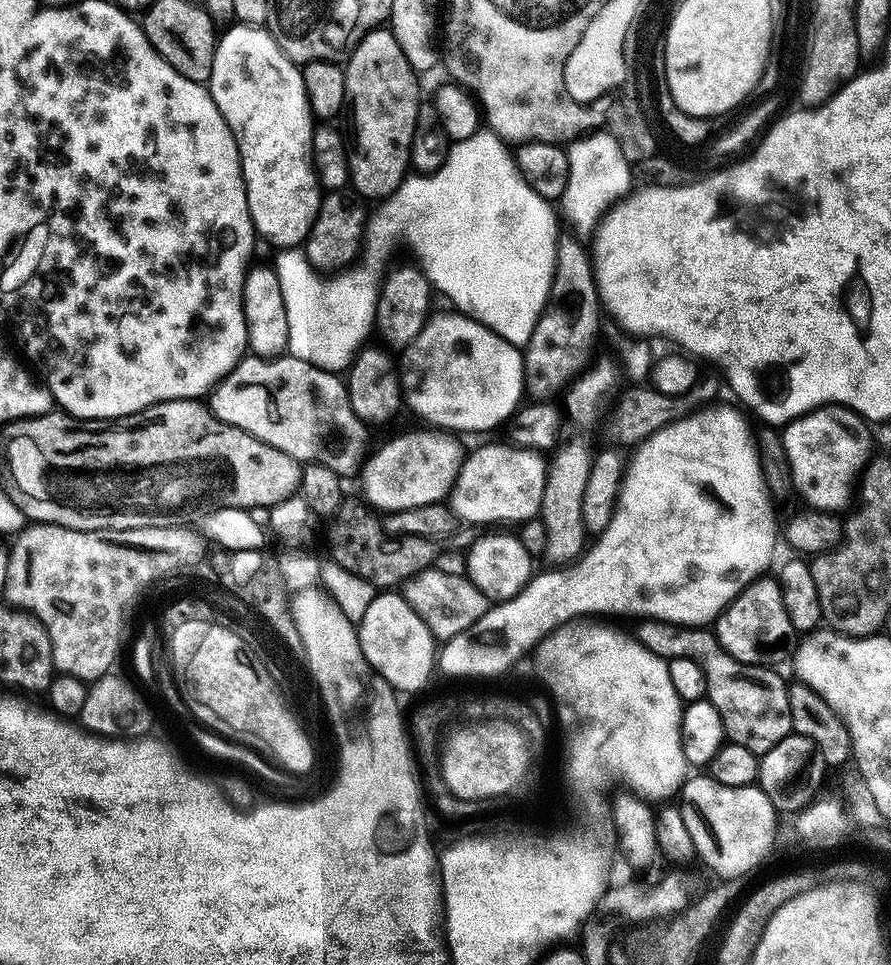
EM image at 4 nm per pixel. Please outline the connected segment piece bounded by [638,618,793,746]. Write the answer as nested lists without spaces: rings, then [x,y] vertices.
[[[653,618],[641,619],[639,623],[638,639],[652,652],[665,658],[689,656],[698,662],[698,666],[702,666],[708,687],[706,698],[714,710],[718,710],[724,723],[725,737],[731,743],[771,746],[793,735],[787,679],[783,680],[778,673],[768,668],[760,668],[759,663],[744,664],[735,660],[715,635],[703,627],[685,628]]]

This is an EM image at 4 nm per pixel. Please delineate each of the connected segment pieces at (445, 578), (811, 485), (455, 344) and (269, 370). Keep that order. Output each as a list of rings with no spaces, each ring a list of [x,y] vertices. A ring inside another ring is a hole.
[[[434,566],[415,571],[409,580],[404,581],[402,594],[440,642],[454,638],[454,634],[462,634],[462,630],[474,626],[474,622],[478,622],[478,618],[482,618],[490,606],[488,597],[478,590],[478,586],[474,586],[467,575],[446,574]]]
[[[825,406],[816,408],[805,416],[799,416],[796,420],[789,420],[783,427],[782,437],[789,470],[792,473],[792,487],[795,495],[800,495],[809,509],[831,514],[839,513],[839,508],[844,508],[851,502],[852,491],[857,491],[858,481],[874,456],[872,436],[868,433],[869,425],[865,417],[859,416],[851,408]]]
[[[457,310],[447,311],[433,311],[420,327],[419,334],[407,345],[408,364],[417,376],[416,389],[406,396],[407,407],[409,404],[418,415],[442,430],[451,430],[456,434],[488,432],[503,420],[511,421],[525,399],[524,357],[517,345],[506,342],[494,330],[479,324],[474,317]]]
[[[289,354],[271,358],[245,355],[243,360],[236,363],[234,370],[226,373],[211,389],[206,403],[219,420],[238,426],[243,432],[248,432],[301,462],[315,461],[316,447],[321,444],[332,455],[327,457],[326,463],[342,478],[355,477],[366,460],[364,447],[368,444],[369,429],[350,406],[347,383],[337,373],[319,369],[301,358]]]

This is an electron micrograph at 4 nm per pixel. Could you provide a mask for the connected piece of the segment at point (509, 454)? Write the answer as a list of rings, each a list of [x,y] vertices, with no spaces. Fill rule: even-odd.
[[[513,443],[484,444],[465,455],[464,465],[450,491],[450,512],[457,521],[496,526],[499,520],[523,522],[539,517],[548,477],[548,460],[542,453],[535,452],[535,447],[524,448],[528,446]]]

